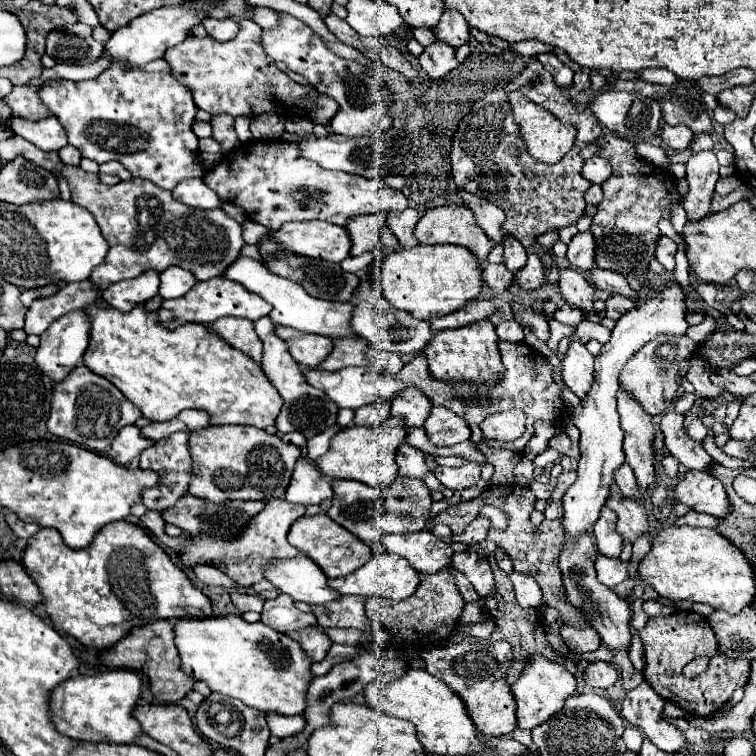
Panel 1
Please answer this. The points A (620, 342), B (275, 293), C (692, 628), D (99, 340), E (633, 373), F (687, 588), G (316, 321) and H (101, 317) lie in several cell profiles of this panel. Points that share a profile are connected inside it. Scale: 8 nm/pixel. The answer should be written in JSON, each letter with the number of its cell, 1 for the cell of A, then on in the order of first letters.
{"A":1,"B":2,"C":3,"D":4,"E":5,"F":6,"G":2,"H":4}

